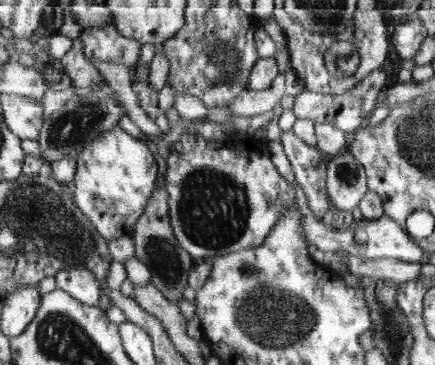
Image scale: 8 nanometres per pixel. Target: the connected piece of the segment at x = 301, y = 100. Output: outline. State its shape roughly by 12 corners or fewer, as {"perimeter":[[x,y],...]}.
{"perimeter":[[380,67],[344,95],[303,91],[296,119],[356,133],[384,96]]}

